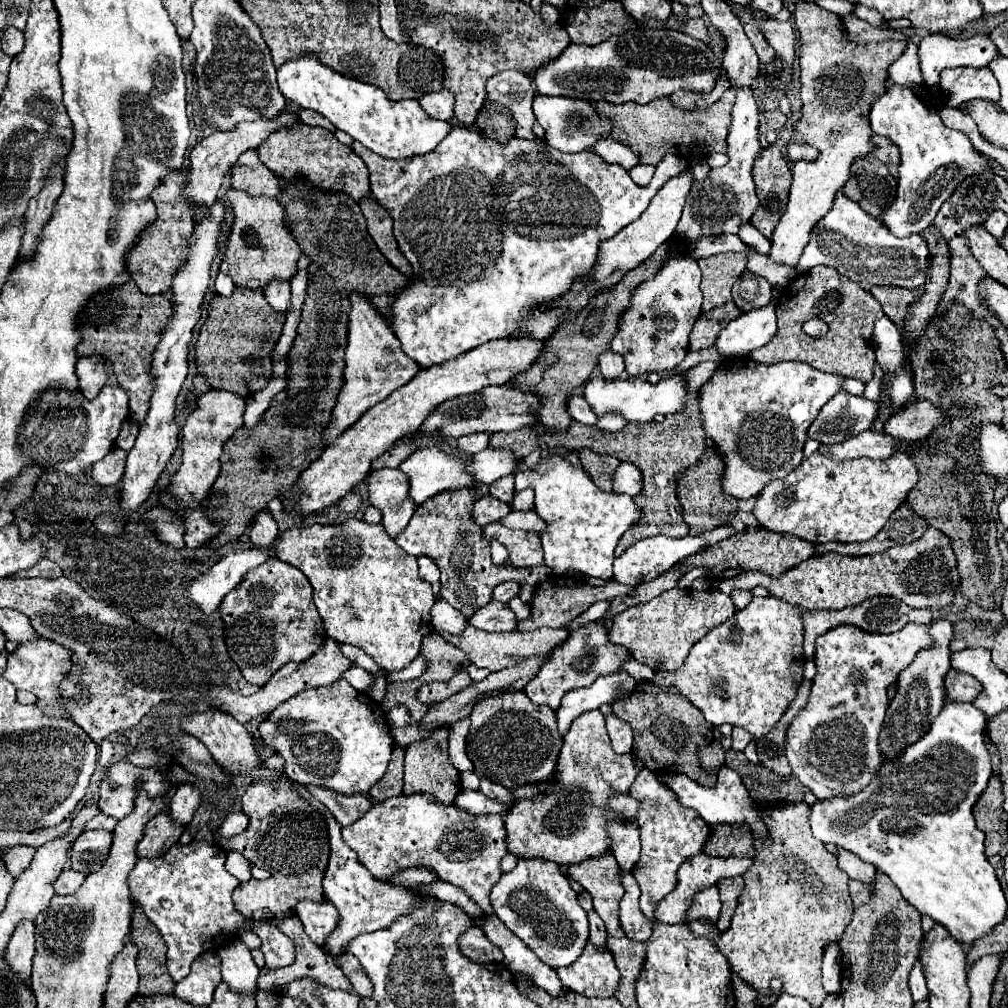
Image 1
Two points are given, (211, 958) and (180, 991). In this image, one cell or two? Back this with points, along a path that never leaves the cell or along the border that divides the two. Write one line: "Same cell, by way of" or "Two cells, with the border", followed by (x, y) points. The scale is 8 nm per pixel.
Same cell, by way of (194, 979), (186, 983)

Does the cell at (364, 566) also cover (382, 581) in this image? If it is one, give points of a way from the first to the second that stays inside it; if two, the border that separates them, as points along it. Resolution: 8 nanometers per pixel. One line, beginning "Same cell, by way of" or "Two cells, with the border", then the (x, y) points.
Same cell, by way of (373, 581)

